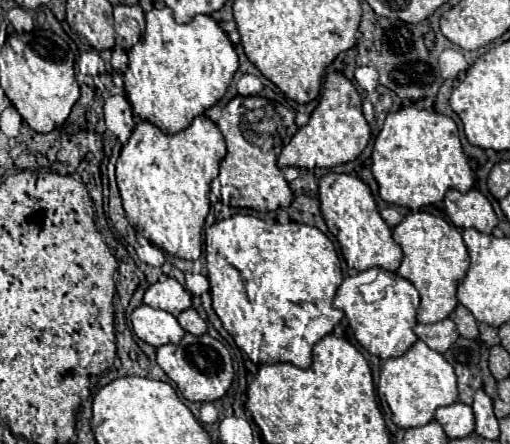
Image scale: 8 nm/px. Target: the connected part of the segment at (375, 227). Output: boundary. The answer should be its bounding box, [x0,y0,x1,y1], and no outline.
[319,172,403,272]

